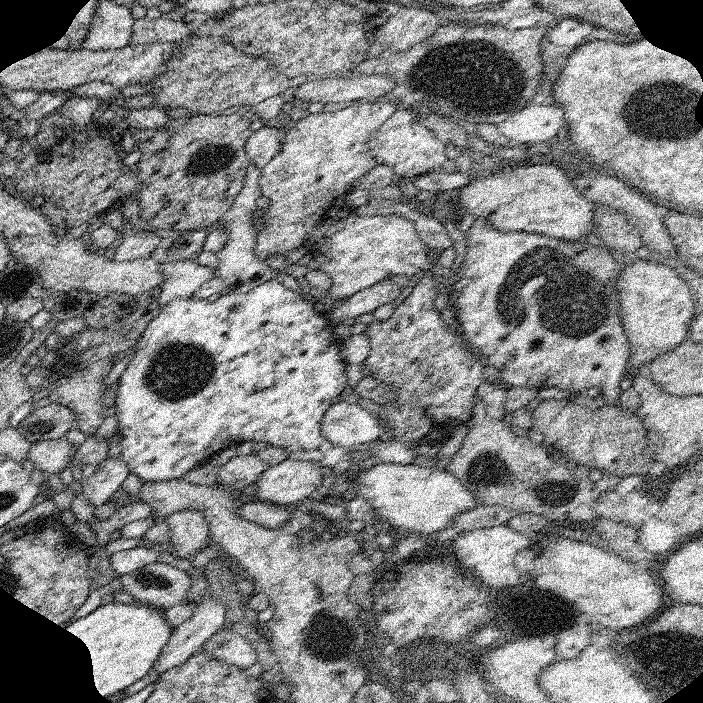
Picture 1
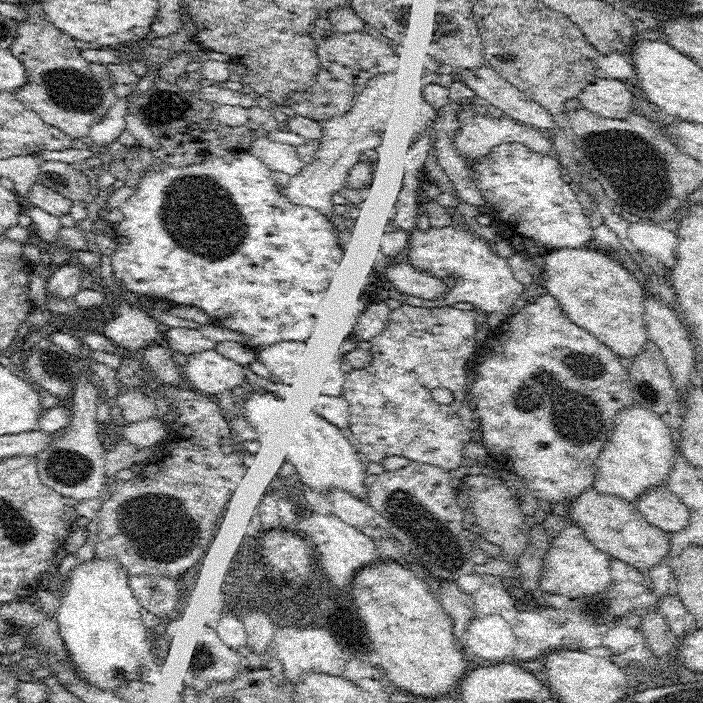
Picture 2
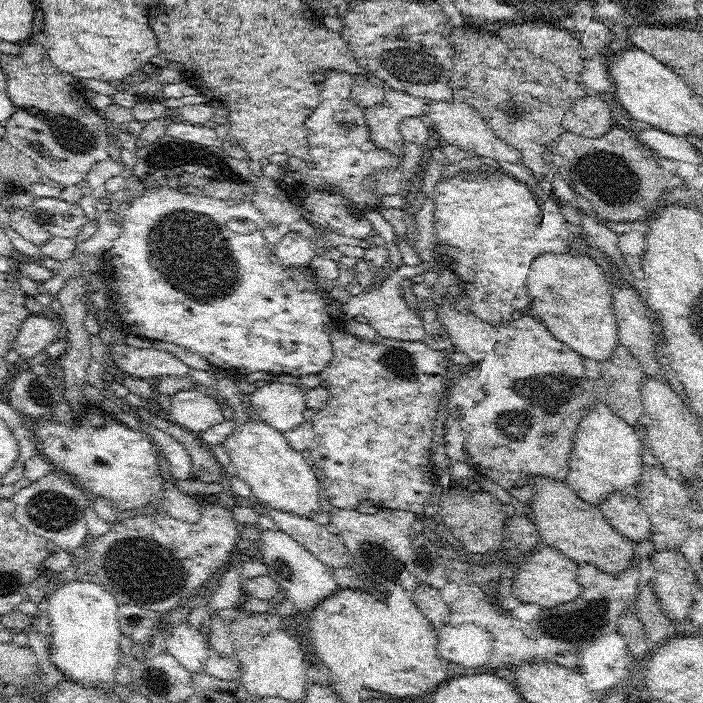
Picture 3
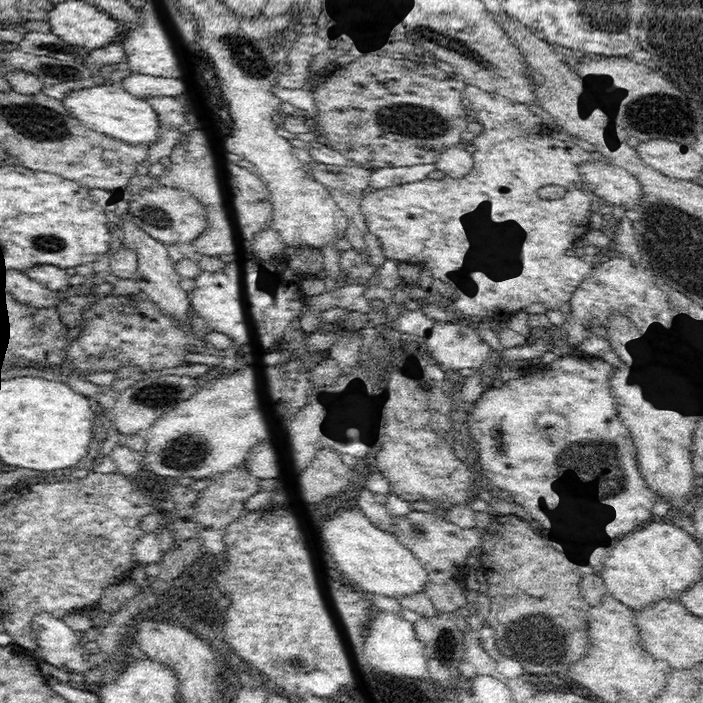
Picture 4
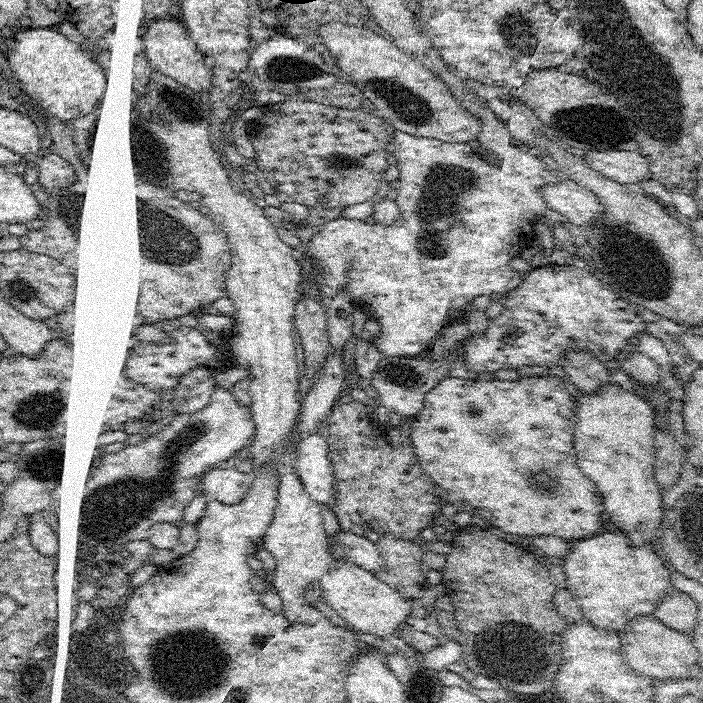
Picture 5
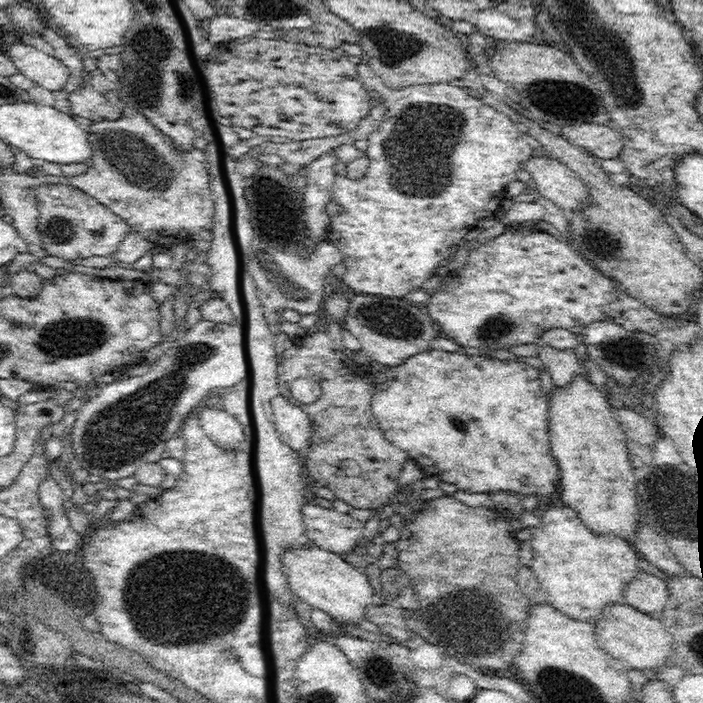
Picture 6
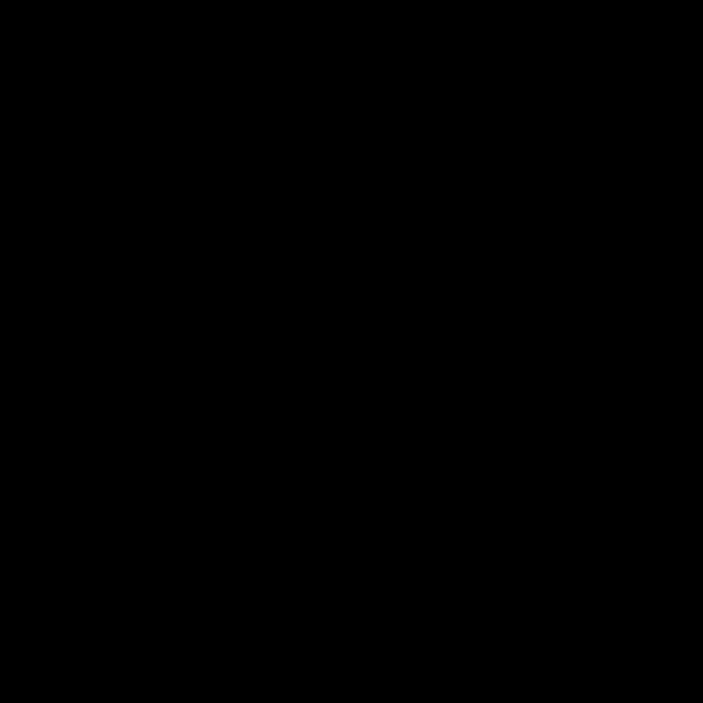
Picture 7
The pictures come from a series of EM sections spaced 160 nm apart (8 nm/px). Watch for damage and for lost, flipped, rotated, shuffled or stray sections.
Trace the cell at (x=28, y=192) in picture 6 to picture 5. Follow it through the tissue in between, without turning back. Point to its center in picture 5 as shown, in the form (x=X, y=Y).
(x=25, y=336)

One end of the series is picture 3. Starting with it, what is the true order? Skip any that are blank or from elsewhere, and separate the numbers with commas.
3, 2, 1, 4, 5, 6

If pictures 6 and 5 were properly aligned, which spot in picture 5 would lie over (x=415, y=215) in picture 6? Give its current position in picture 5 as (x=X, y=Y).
(x=437, y=274)

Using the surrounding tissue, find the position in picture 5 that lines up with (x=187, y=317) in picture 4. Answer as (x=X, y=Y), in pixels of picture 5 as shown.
(x=61, y=380)

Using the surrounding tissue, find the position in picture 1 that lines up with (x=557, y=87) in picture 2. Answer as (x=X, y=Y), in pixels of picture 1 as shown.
(x=353, y=52)

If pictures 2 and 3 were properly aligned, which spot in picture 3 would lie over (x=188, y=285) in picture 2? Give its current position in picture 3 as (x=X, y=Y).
(x=182, y=331)

